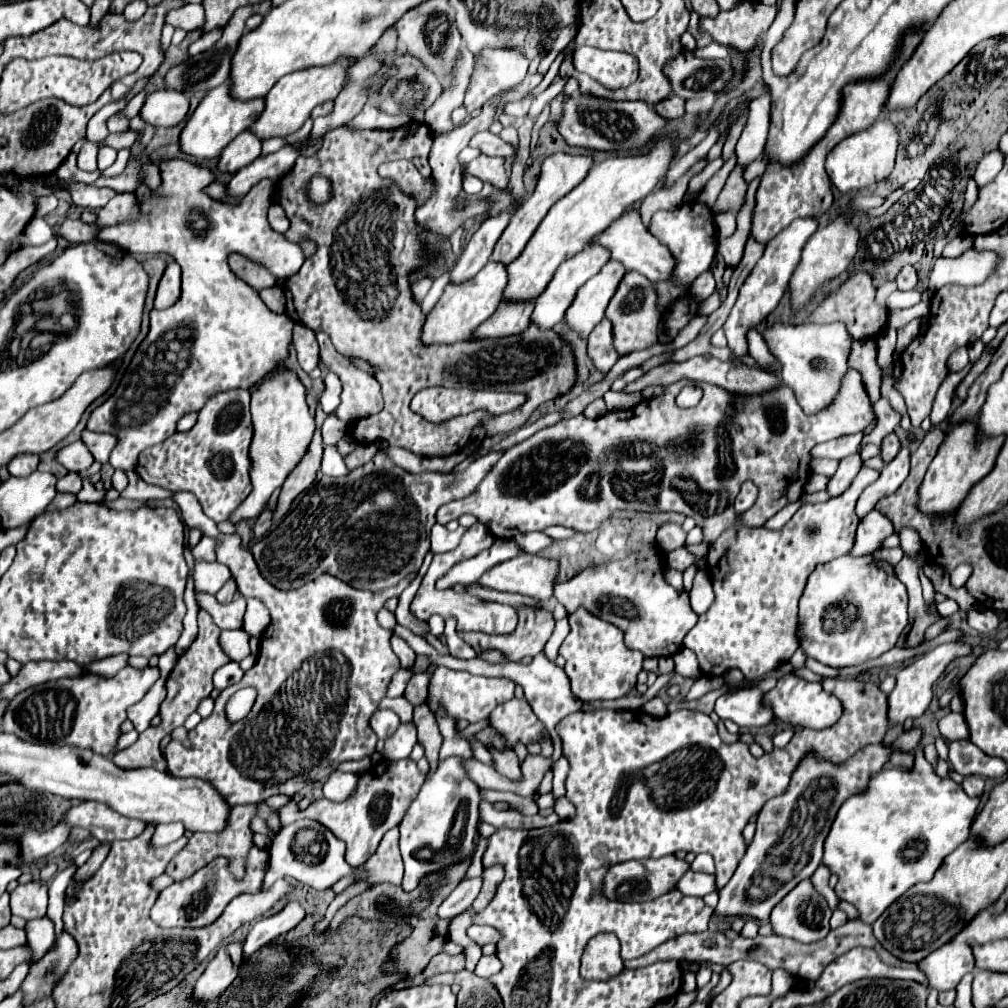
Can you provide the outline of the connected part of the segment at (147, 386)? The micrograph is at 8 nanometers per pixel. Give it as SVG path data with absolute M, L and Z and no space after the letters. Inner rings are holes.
M163 157L159 161L159 173L161 185L157 191L153 191L149 199L139 201L139 217L115 227L107 227L99 233L101 241L117 243L121 249L131 253L167 253L179 263L183 271L181 299L165 311L151 311L151 331L137 349L117 391L109 397L109 401L97 407L87 421L89 431L111 433L117 437L117 447L111 451L109 463L115 469L123 471L135 469L137 455L143 449L153 447L171 437L175 433L179 417L183 417L189 411L199 411L209 397L221 391L237 387L249 389L287 359L295 323L287 315L277 315L267 309L267 305L259 299L259 293L253 291L229 269L229 255L245 255L249 261L259 263L267 271L271 271L277 279L289 279L301 269L305 261L305 255L299 245L287 241L281 233L275 233L269 227L267 209L275 197L275 183L271 179L263 179L255 187L251 187L251 191L243 197L239 205L227 205L203 193L203 189L215 181L213 171L207 167L199 167L183 159ZM151 405L155 405L153 413L149 413Z

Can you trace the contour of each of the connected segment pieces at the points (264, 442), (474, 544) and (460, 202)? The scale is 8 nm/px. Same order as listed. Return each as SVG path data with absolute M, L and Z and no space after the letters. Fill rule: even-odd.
M285 369L285 371L273 371L269 377L265 377L257 389L251 393L251 415L253 415L253 443L251 443L251 483L253 491L251 495L231 513L229 521L237 525L239 521L259 517L273 495L275 489L283 485L287 475L295 469L295 465L301 461L305 455L313 431L315 431L315 421L313 415L309 413L307 401L305 401L305 385L301 379Z
M475 523L473 527L469 527L459 543L457 549L453 549L455 553L455 559L467 559L467 557L473 557L475 553L483 551L483 549L489 549L493 545L495 537L489 533L489 529L481 523Z
M493 97L489 103L483 105L483 109L481 109L481 113L477 117L473 117L467 123L455 127L451 133L441 135L441 137L435 137L433 147L431 147L431 153L429 153L429 165L433 169L435 187L433 187L431 197L421 207L417 207L417 213L415 213L417 223L423 225L425 231L443 235L447 239L469 217L481 215L483 211L491 211L491 215L497 215L501 209L505 209L505 207L511 205L513 195L509 195L505 189L495 189L495 187L491 187L488 183L485 184L485 189L479 195L465 195L463 189L461 189L461 177L459 177L459 159L457 159L457 155L469 145L469 139L475 133L489 129L493 117L497 115L497 107L493 107L491 103L497 101L497 99L499 97Z

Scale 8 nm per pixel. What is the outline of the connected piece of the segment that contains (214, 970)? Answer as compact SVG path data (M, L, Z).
M227 943L221 945L217 955L209 961L207 971L201 975L201 979L195 985L195 995L205 1001L219 997L229 983L237 977L239 967L243 963L243 943Z

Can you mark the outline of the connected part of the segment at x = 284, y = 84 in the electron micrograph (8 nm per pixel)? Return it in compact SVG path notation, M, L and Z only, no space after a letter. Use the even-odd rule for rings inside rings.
M333 61L333 65L303 69L297 73L289 73L289 77L281 77L281 81L271 89L271 93L265 97L265 111L261 113L259 121L251 125L251 131L259 139L269 137L285 137L293 131L297 131L311 115L313 107L333 101L347 83L347 69L353 65L353 61Z

